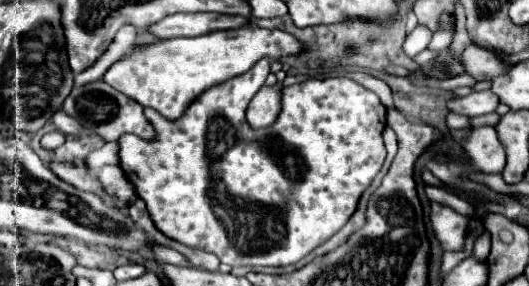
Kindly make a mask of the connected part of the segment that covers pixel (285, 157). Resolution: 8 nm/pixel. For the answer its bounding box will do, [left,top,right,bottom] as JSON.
[119,58,387,266]

